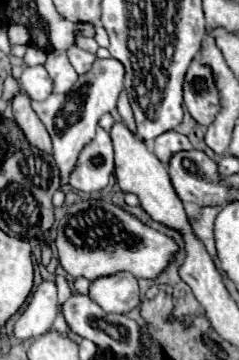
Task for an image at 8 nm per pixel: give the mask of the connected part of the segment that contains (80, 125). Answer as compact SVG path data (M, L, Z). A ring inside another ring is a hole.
M96 59L94 67L78 77L78 91L70 91L68 95L52 95L46 101L32 101L32 109L46 125L46 131L54 143L54 159L60 169L60 187L68 183L70 171L76 165L78 153L84 149L88 141L94 139L94 131L104 113L112 113L116 109L116 99L124 85L124 69L120 61Z

